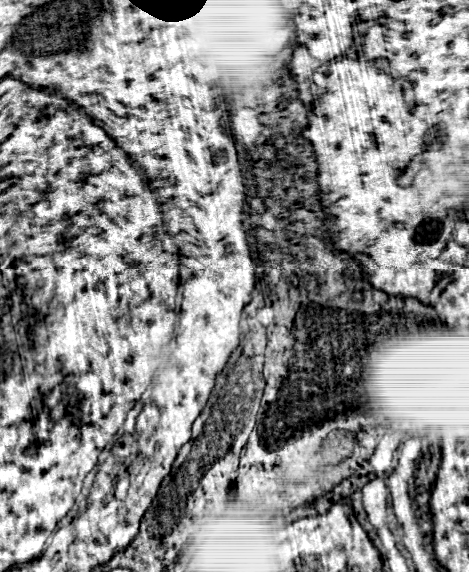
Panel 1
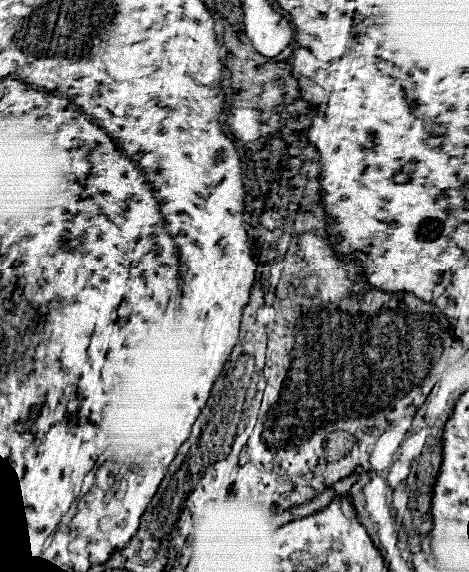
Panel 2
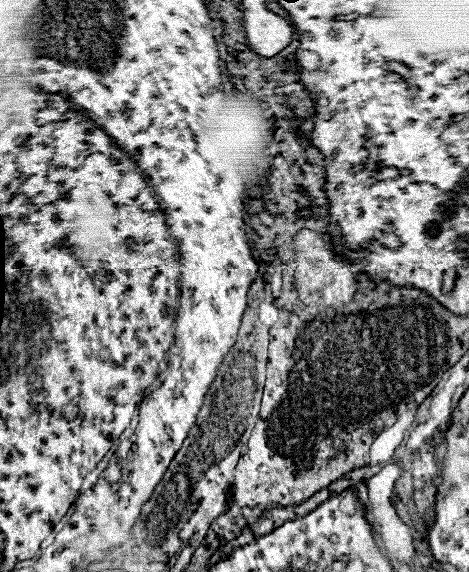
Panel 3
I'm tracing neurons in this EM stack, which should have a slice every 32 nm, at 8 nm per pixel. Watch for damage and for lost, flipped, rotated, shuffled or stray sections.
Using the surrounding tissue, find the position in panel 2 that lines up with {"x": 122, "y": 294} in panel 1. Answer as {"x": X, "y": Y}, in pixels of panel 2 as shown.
{"x": 122, "y": 294}

